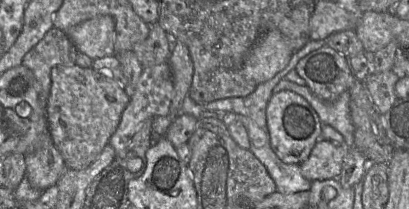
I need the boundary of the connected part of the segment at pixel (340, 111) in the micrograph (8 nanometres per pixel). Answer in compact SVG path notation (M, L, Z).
M282 79L273 88L273 93L283 90L295 92L302 96L315 110L324 124L328 124L337 130L344 138L345 147L351 148L354 143L354 125L350 116L350 94L343 92L333 102L327 102L318 98L307 86Z

